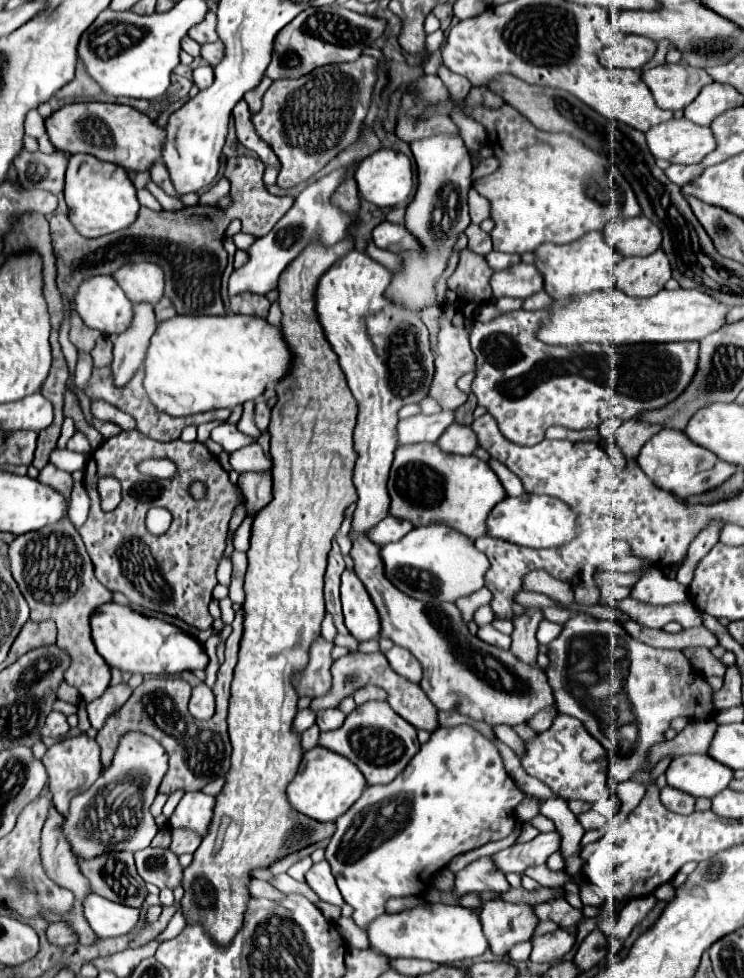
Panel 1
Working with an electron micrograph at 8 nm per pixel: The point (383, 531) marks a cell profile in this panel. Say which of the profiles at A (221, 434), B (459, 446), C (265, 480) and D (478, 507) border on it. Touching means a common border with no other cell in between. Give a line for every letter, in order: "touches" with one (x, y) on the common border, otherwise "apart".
A: apart
B: apart
C: apart
D: touches (402, 518)

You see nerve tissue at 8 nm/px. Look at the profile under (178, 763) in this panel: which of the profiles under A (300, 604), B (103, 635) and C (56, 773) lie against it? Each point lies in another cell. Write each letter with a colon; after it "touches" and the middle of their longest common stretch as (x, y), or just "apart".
A: touches (230, 693)
B: touches (161, 675)
C: touches (100, 751)

